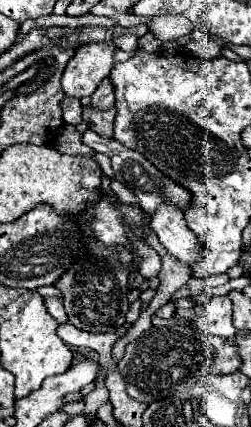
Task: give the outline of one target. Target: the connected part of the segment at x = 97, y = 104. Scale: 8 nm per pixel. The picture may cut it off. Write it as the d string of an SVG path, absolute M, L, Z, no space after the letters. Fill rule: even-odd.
M105 78L91 96L91 108L93 110L109 110L113 106L113 102L115 102L113 86L111 86L109 78Z

